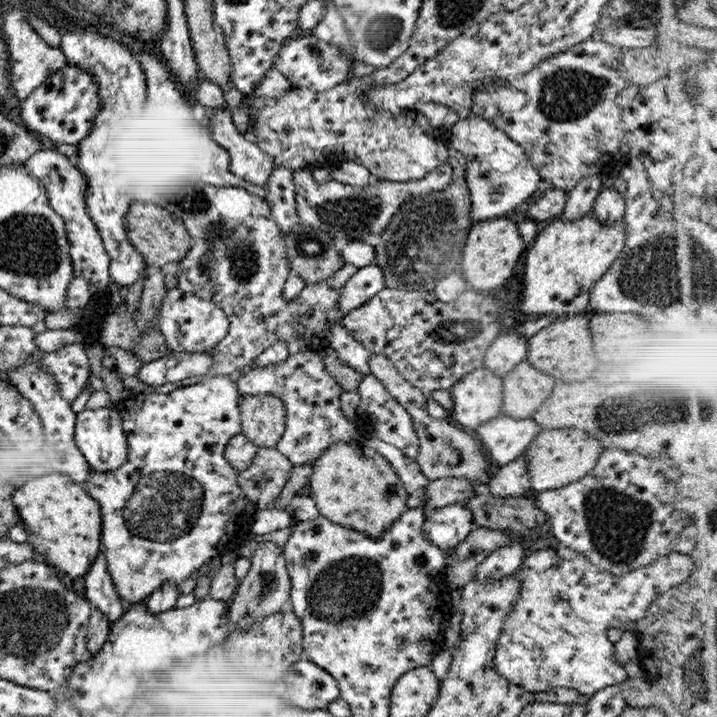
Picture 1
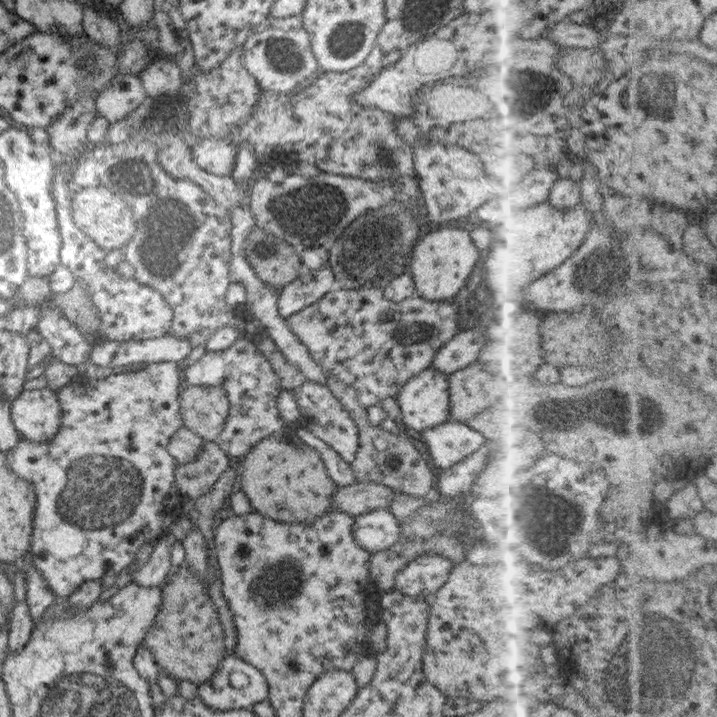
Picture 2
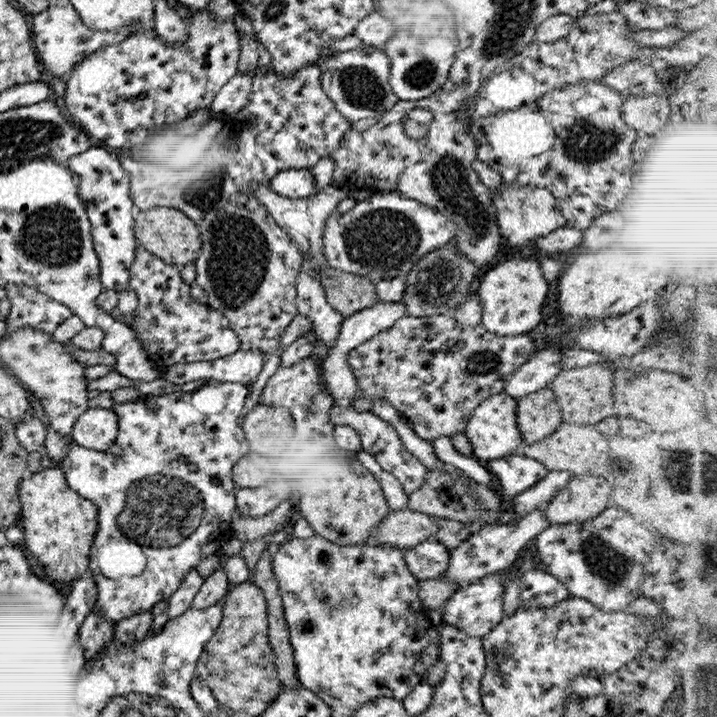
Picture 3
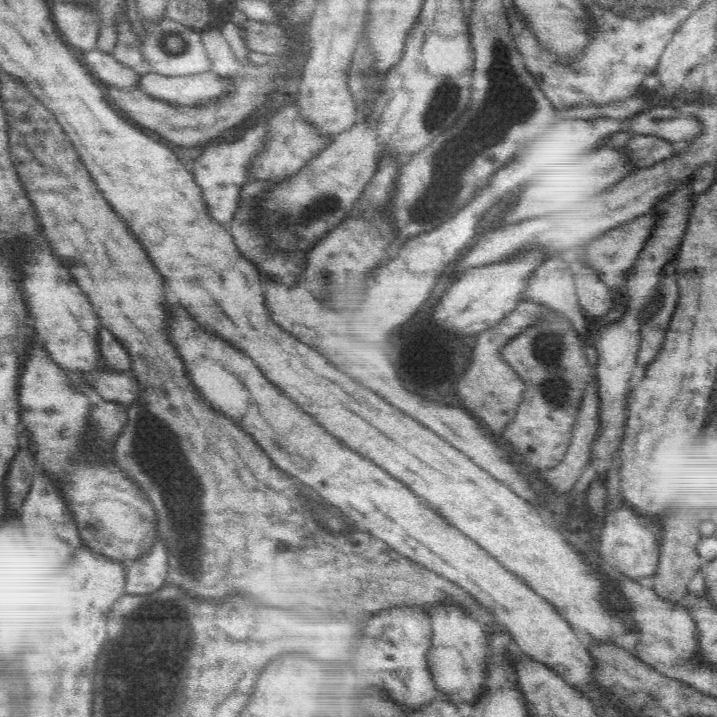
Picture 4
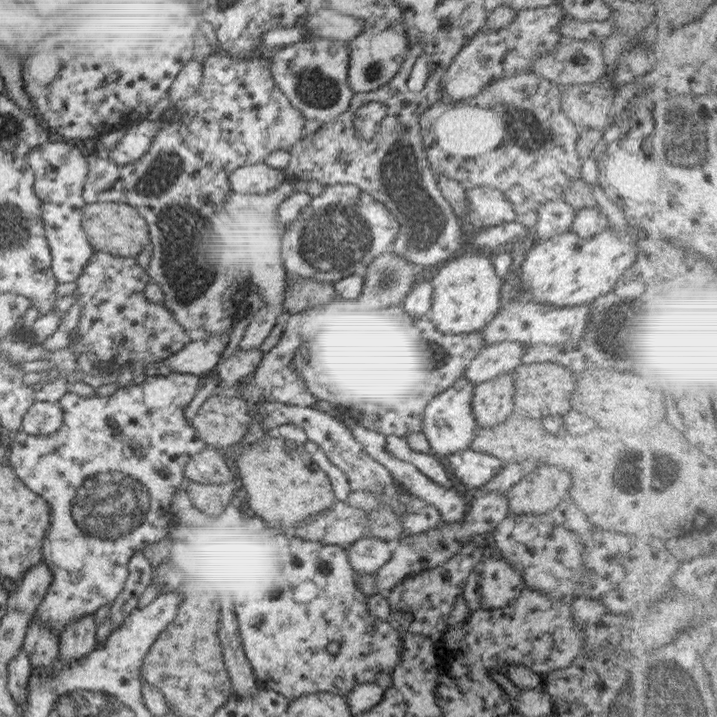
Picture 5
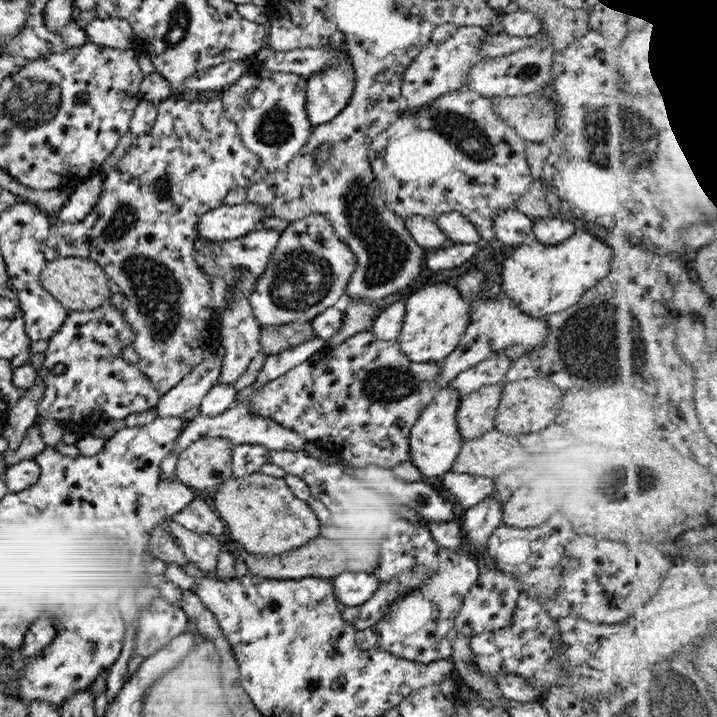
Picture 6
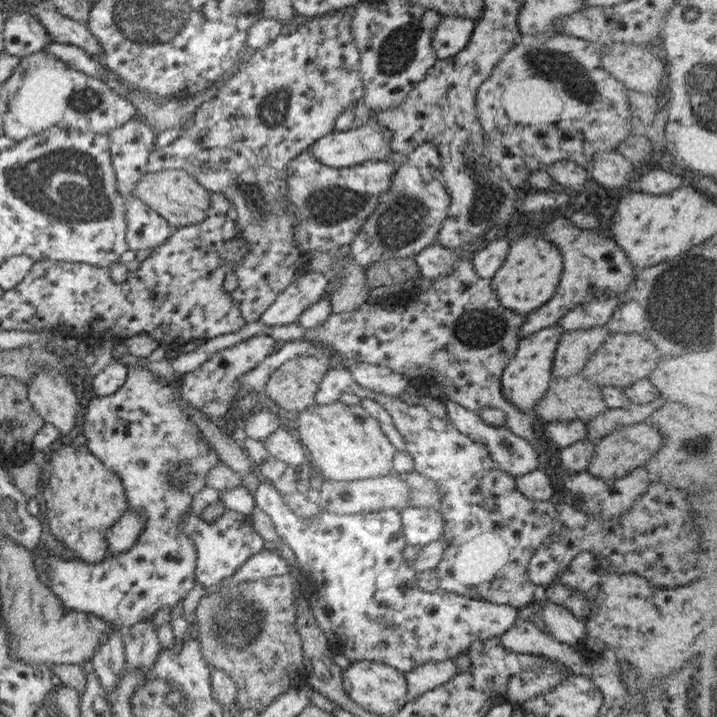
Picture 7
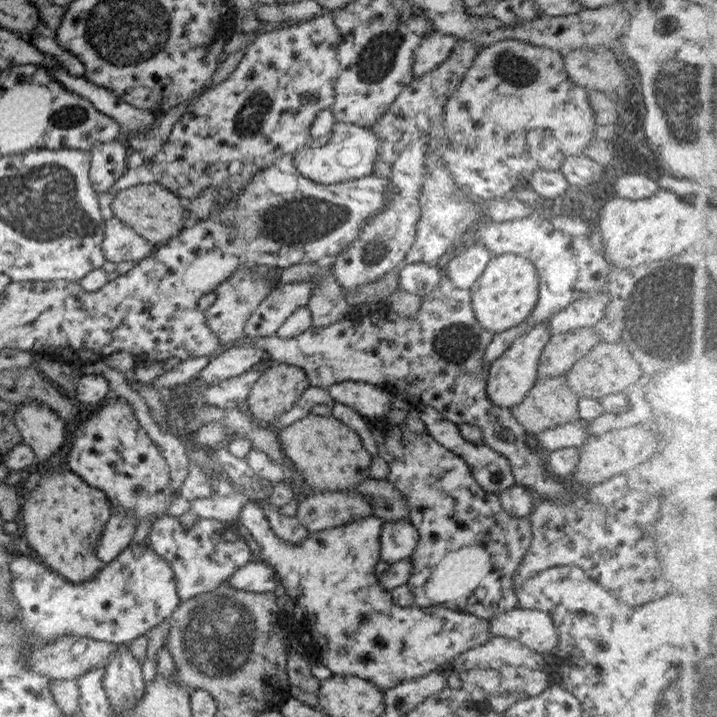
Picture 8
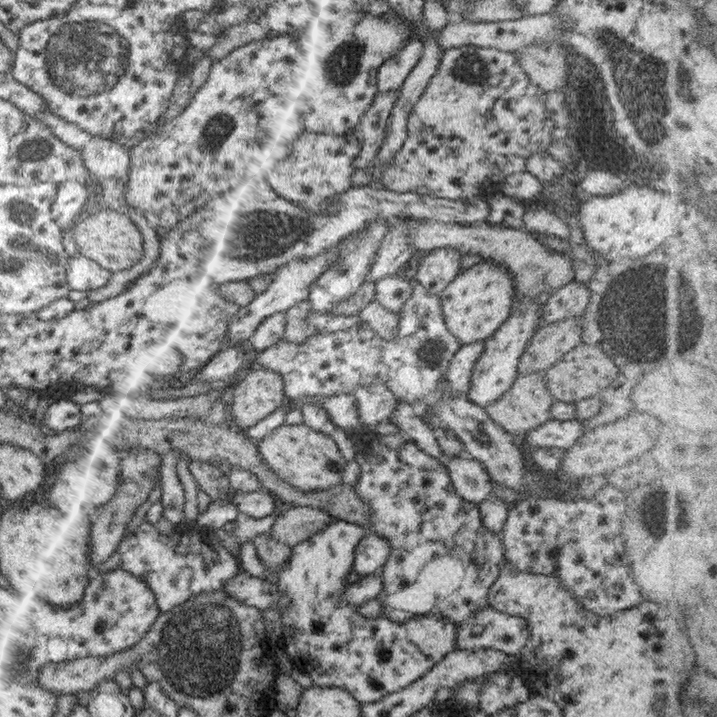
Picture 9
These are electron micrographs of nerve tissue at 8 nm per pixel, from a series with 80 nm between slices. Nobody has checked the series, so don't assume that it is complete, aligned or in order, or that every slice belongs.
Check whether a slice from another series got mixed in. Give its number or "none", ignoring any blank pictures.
4

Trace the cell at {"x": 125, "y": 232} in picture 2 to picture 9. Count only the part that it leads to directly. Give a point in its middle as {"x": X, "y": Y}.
{"x": 110, "y": 238}

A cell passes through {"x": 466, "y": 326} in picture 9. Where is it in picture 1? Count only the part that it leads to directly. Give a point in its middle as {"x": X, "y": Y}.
{"x": 493, "y": 246}

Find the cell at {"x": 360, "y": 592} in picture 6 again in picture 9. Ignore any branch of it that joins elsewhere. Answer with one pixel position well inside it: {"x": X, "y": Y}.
{"x": 371, "y": 553}

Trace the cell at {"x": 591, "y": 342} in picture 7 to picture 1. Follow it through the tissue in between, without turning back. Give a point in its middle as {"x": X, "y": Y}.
{"x": 524, "y": 389}

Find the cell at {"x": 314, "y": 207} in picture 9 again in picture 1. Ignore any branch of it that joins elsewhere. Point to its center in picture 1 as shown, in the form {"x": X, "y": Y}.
{"x": 247, "y": 161}

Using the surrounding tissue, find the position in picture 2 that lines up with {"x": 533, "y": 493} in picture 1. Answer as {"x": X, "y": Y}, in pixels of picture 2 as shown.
{"x": 469, "y": 502}

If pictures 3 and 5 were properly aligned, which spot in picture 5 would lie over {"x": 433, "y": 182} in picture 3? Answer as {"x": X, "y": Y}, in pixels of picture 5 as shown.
{"x": 385, "y": 177}

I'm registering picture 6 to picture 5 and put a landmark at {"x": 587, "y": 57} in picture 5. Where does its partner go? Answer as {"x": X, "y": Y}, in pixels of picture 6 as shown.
{"x": 536, "y": 72}

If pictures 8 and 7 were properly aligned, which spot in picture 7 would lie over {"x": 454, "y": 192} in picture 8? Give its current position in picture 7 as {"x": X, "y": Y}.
{"x": 477, "y": 180}

